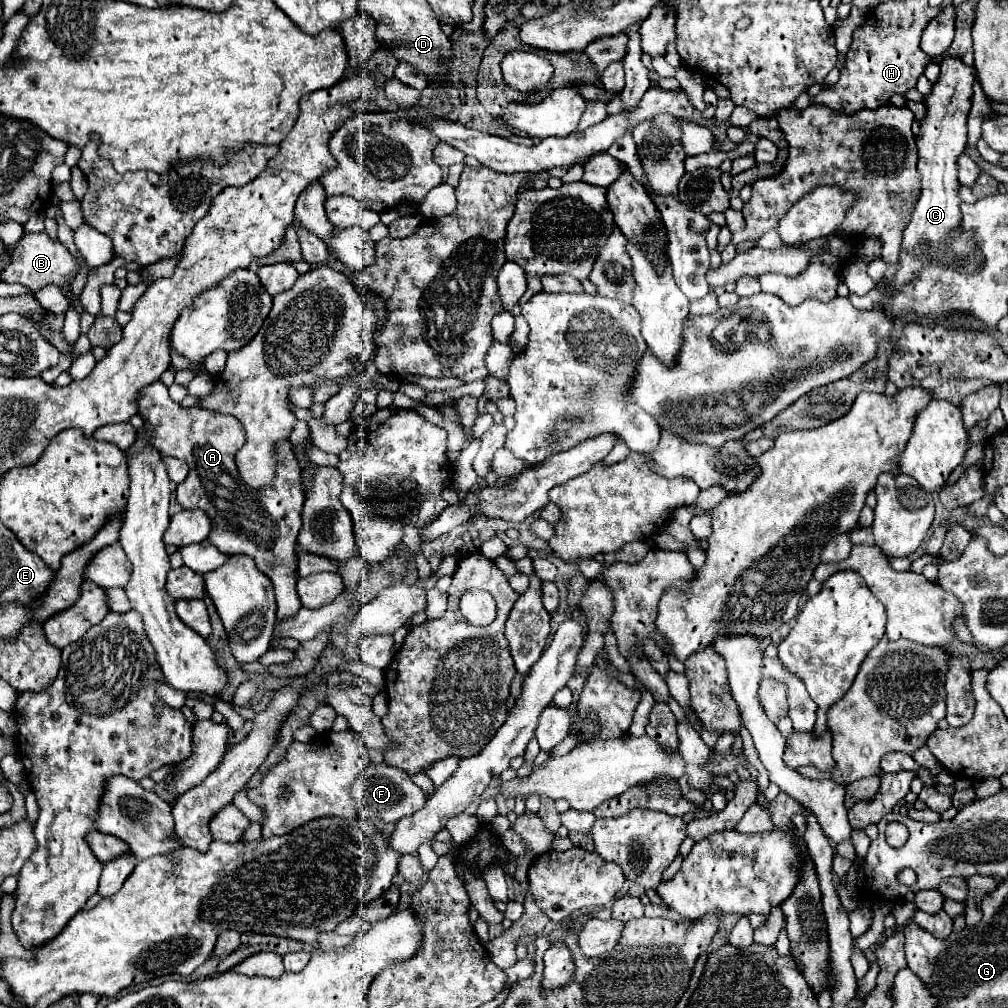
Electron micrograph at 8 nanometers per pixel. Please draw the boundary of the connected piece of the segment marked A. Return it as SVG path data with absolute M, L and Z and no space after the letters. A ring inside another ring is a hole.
M157 380L141 390L139 414L145 420L151 446L163 456L175 456L189 464L189 476L177 486L177 502L185 510L199 508L211 518L211 534L207 540L225 554L247 554L255 560L255 566L267 574L275 586L277 596L277 622L293 616L299 608L299 596L295 592L297 582L297 534L301 530L303 492L299 484L299 464L291 450L289 440L277 442L279 476L273 486L251 490L239 476L235 466L235 452L245 442L243 426L229 414L215 414L203 408L183 408L173 402L167 386Z

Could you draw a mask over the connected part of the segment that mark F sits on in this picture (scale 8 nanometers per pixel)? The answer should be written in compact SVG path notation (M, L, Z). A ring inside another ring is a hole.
M371 762L355 780L353 794L361 798L361 816L373 818L373 820L385 820L385 822L399 822L403 816L409 816L423 808L425 794L423 790L411 780L411 776L395 766L389 766L385 762Z

